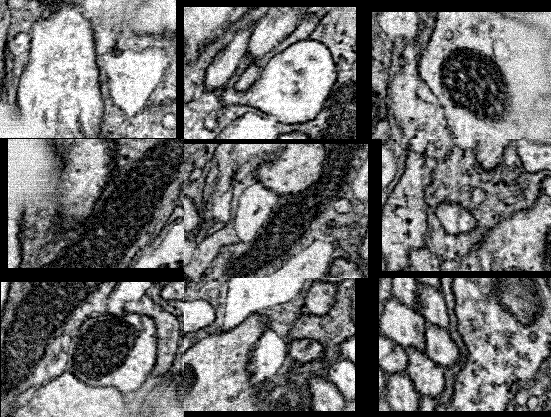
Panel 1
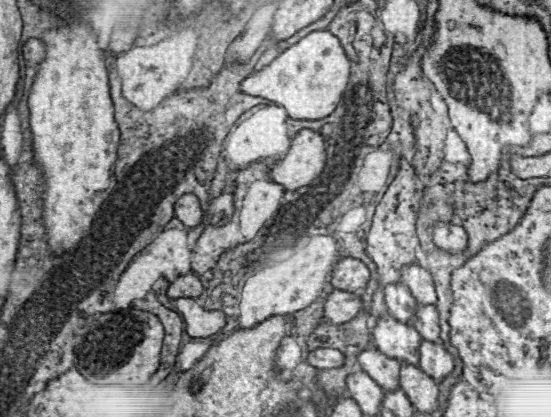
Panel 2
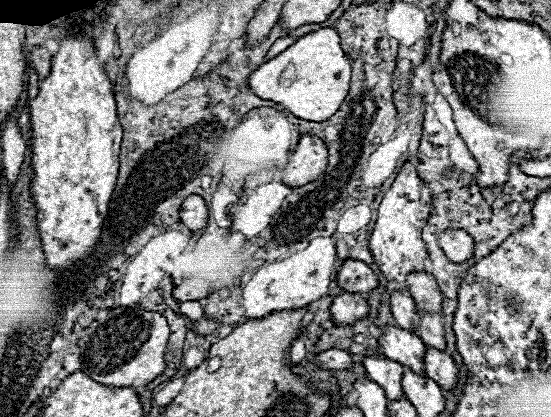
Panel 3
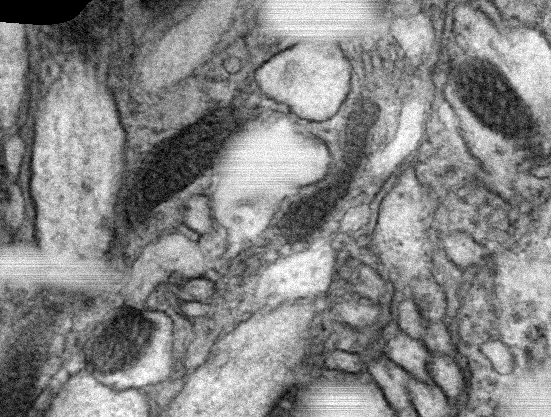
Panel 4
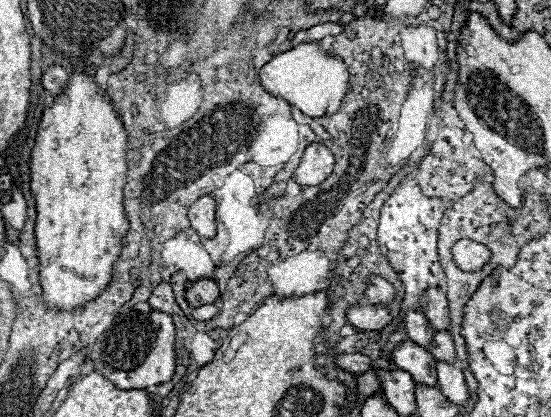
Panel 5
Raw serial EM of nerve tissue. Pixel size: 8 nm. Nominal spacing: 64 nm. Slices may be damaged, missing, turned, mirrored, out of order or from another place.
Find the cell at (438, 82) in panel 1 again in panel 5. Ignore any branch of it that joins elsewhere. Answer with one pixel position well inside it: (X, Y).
(512, 95)

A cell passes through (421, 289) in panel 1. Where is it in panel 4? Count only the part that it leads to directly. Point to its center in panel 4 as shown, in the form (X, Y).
(436, 337)

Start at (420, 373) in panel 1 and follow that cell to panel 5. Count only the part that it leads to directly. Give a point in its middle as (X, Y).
(433, 408)

